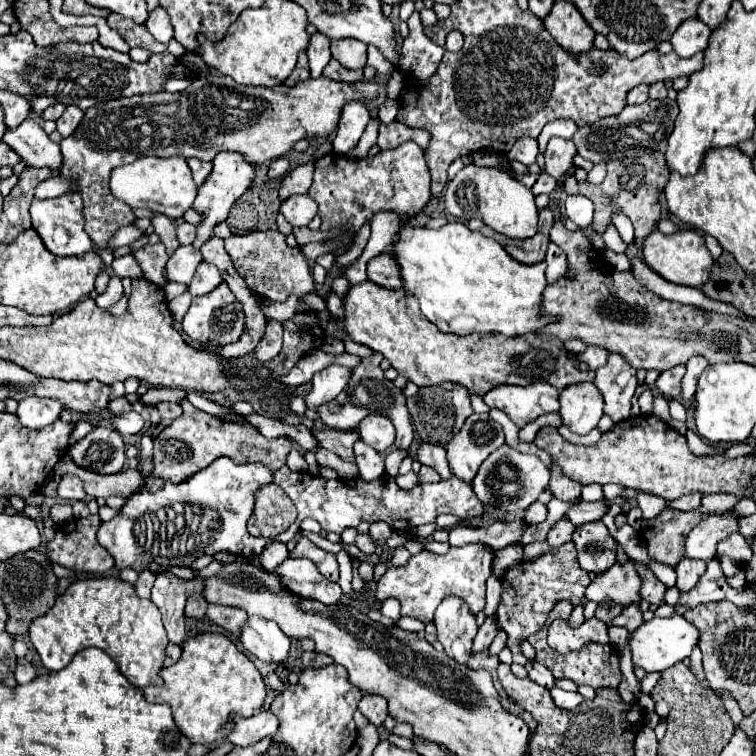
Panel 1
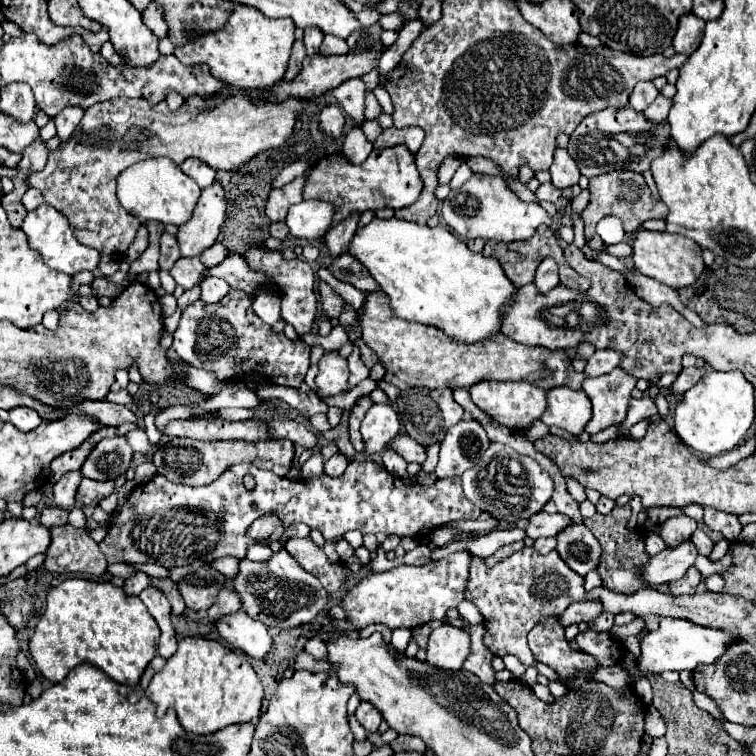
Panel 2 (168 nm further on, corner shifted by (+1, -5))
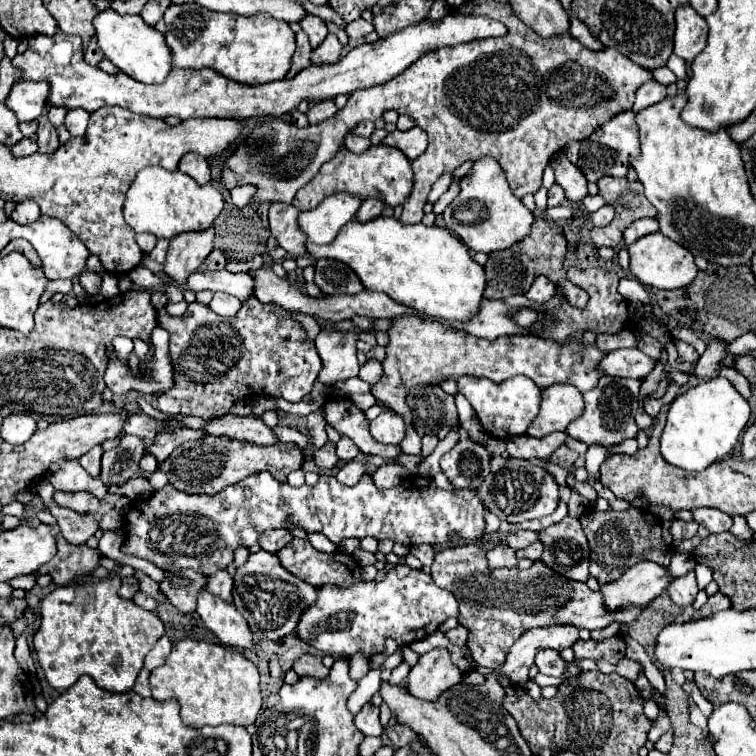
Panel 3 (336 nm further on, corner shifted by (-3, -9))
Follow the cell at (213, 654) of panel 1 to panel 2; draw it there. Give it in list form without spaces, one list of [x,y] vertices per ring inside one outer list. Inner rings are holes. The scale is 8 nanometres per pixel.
[[[188,636],[178,642],[176,654],[154,674],[144,694],[156,702],[162,712],[166,706],[172,706],[182,728],[192,734],[212,734],[230,724],[252,722],[260,716],[264,698],[262,684],[246,656],[200,636]]]

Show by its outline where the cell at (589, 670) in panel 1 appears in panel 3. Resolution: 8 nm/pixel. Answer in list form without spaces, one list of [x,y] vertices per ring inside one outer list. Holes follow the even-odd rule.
[[[540,650],[536,654],[536,666],[542,674],[546,676],[562,676],[566,672],[566,668],[570,666],[570,662],[566,662],[558,650]]]

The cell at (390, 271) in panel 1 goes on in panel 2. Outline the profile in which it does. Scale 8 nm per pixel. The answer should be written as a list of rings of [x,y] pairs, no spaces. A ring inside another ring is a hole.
[[[350,254],[336,256],[330,264],[330,272],[334,274],[334,278],[348,282],[348,284],[352,284],[354,288],[358,288],[366,294],[378,290],[378,284],[372,280],[368,270],[364,270],[364,266],[356,258],[352,258]]]

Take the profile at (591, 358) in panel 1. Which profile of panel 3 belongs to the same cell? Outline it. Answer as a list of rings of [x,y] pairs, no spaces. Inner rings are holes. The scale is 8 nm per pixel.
[[[618,348],[608,352],[598,370],[618,378],[644,378],[652,372],[654,360],[648,358],[640,348]]]

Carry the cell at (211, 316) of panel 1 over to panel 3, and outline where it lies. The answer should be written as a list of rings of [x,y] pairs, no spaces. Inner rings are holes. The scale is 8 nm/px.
[[[250,296],[232,318],[218,316],[208,306],[192,302],[178,318],[168,316],[164,308],[158,310],[158,324],[170,332],[170,354],[176,366],[176,386],[174,390],[164,392],[174,400],[158,400],[158,410],[164,414],[218,418],[224,416],[236,400],[252,396],[272,396],[288,402],[300,402],[310,394],[322,368],[314,342],[308,340],[302,324],[292,320],[280,306],[262,304],[254,296]]]

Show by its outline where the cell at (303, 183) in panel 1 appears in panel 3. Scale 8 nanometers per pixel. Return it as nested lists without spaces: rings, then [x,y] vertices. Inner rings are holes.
[[[272,202],[270,206],[270,232],[272,236],[278,240],[278,244],[292,256],[298,258],[302,254],[306,254],[306,238],[300,232],[298,224],[296,224],[296,216],[298,216],[298,208],[292,204],[284,204],[284,202]]]

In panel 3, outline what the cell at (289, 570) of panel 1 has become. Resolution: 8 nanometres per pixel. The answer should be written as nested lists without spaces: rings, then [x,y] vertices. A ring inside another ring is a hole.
[[[260,550],[254,552],[234,576],[234,606],[246,618],[252,632],[260,632],[270,640],[282,640],[292,634],[304,614],[318,598],[318,588],[302,582],[298,576],[288,572],[276,554]]]

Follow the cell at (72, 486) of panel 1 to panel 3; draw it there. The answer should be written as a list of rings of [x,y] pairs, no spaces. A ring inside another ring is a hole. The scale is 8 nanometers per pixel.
[[[68,460],[68,462],[56,462],[52,470],[46,474],[46,480],[52,482],[52,486],[58,492],[80,492],[88,490],[96,494],[98,498],[104,498],[107,492],[106,486],[100,482],[100,478],[90,476],[78,460]]]

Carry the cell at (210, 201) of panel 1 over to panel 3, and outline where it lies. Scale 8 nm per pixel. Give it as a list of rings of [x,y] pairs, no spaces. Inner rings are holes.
[[[214,226],[200,232],[180,234],[170,240],[164,272],[178,284],[186,284],[188,274],[198,270],[212,250],[214,250]]]

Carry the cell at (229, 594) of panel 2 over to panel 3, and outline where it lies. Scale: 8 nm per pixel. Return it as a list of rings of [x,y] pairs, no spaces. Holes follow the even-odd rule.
[[[220,570],[216,576],[208,578],[208,592],[232,604],[232,576],[226,570]]]

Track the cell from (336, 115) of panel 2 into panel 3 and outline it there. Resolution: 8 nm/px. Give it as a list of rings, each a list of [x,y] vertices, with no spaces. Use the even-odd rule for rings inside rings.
[[[324,100],[324,102],[318,102],[318,104],[310,106],[310,110],[306,112],[306,116],[308,116],[310,124],[320,124],[320,122],[332,118],[336,112],[338,112],[336,104],[332,100]]]

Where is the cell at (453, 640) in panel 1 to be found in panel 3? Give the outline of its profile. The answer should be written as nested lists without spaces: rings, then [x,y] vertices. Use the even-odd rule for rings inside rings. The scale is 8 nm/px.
[[[434,648],[428,654],[420,656],[418,664],[410,670],[408,674],[408,690],[422,700],[436,700],[444,690],[448,690],[450,686],[458,684],[462,680],[462,672],[460,668],[452,662],[452,656],[446,648]]]

